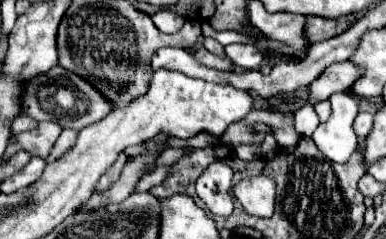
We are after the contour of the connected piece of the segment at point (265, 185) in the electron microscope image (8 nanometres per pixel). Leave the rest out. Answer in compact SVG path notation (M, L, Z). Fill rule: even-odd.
M270 176L244 178L234 186L234 196L246 212L258 217L271 217L276 204L276 185Z

